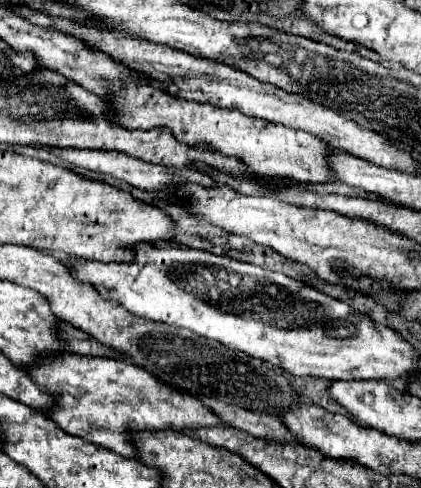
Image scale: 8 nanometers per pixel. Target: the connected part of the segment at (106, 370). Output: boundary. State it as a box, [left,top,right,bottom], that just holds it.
[28,353,226,457]

